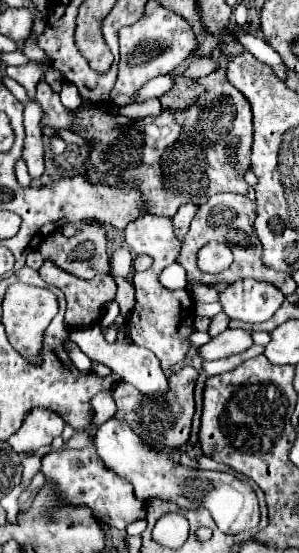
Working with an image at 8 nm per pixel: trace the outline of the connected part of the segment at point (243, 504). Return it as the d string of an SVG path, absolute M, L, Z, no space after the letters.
M111 418L101 424L97 430L95 448L105 466L109 466L115 474L119 474L133 486L133 492L141 502L147 502L149 498L165 498L167 502L175 502L177 506L187 510L203 506L211 512L215 524L225 534L241 534L259 524L259 504L249 482L227 472L183 466L171 460L169 450L157 450L157 446L141 442L141 438L131 430L127 422Z

